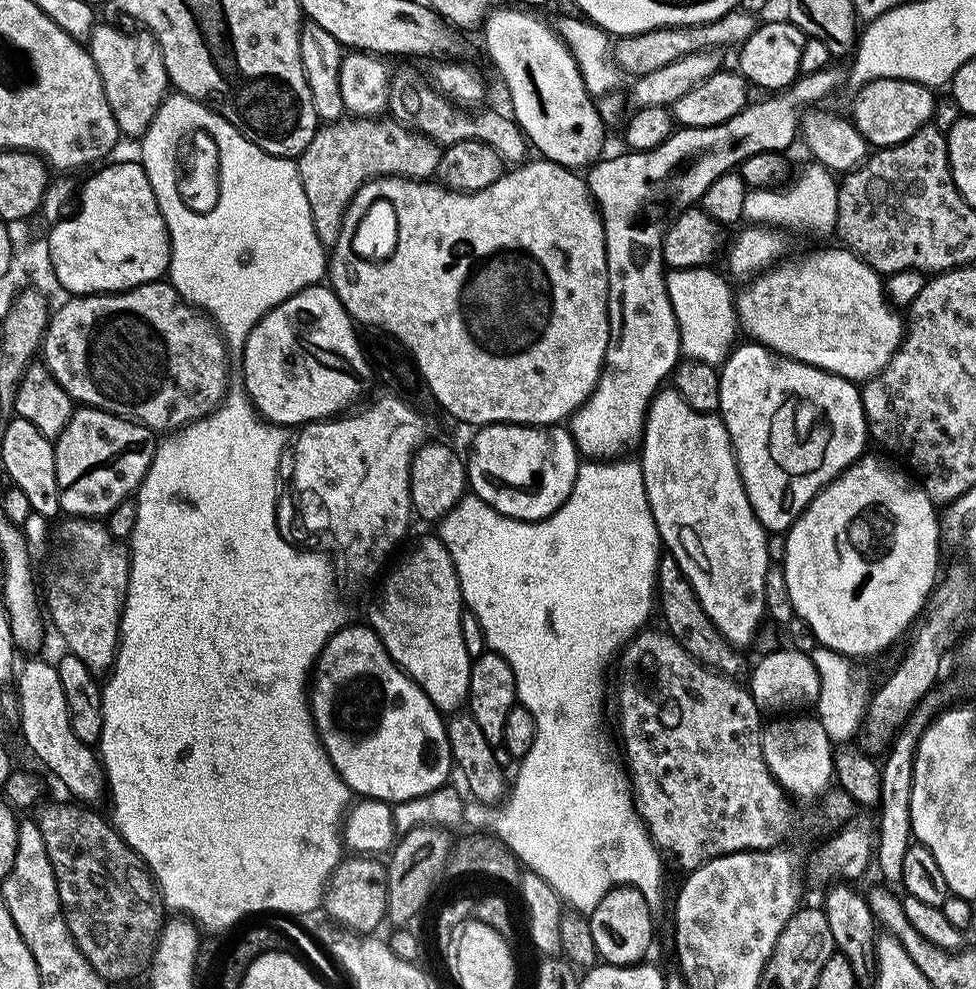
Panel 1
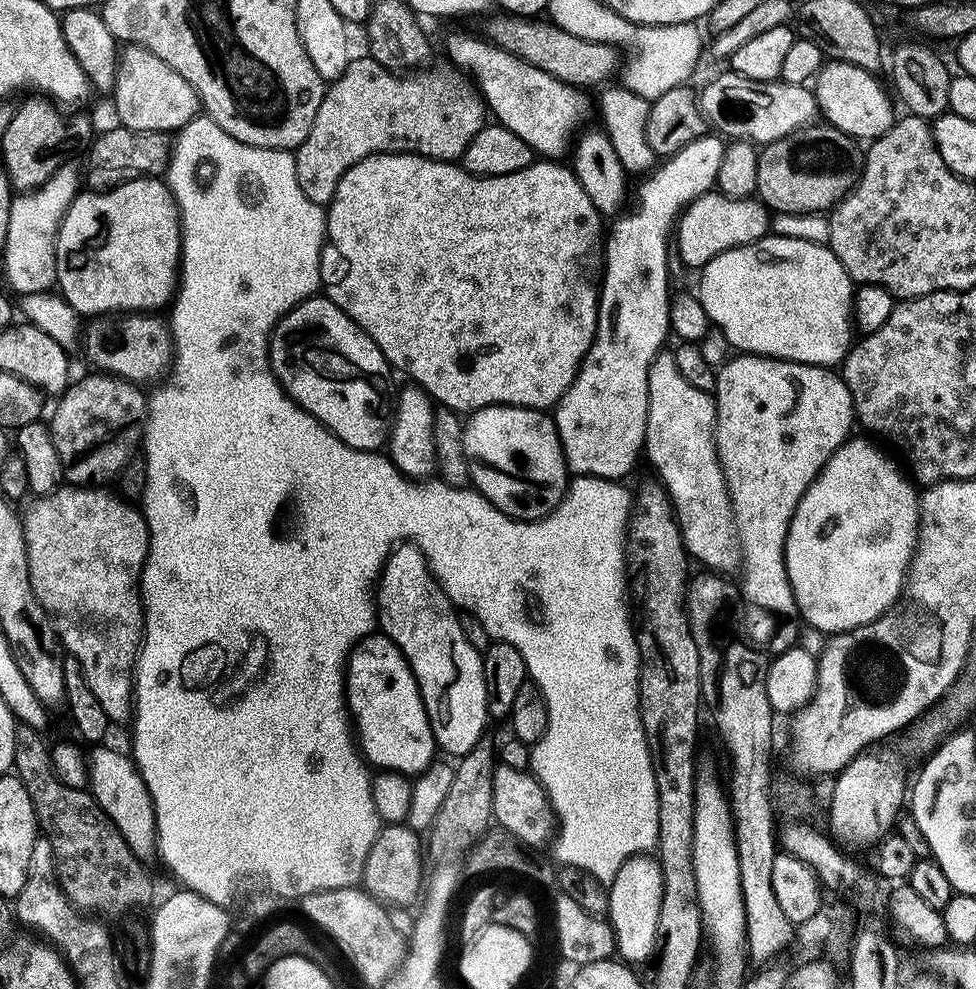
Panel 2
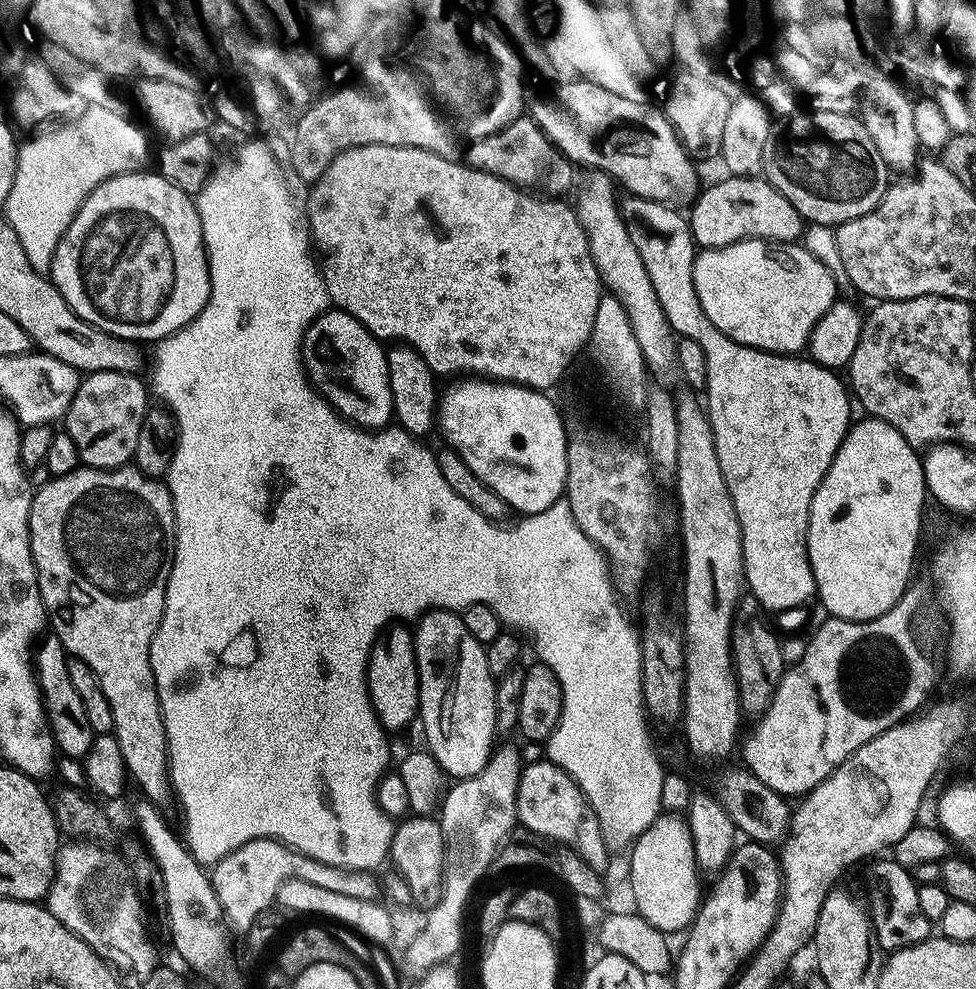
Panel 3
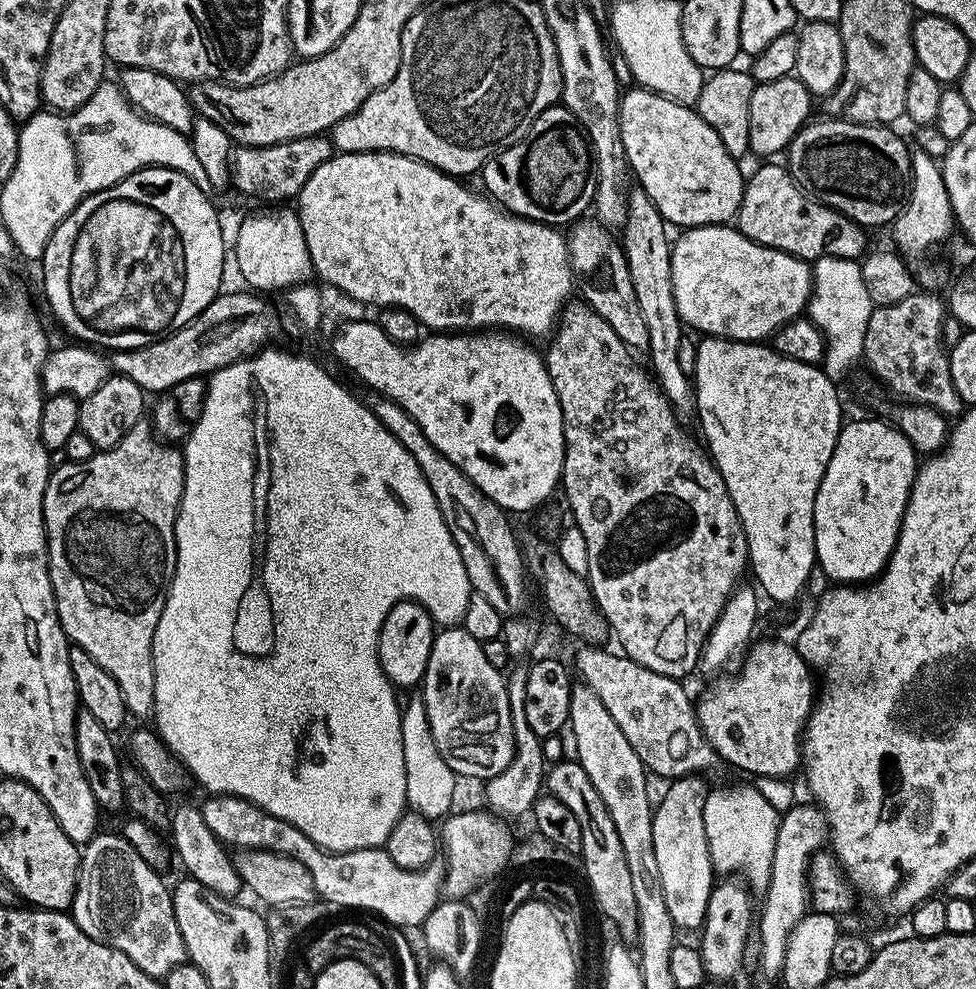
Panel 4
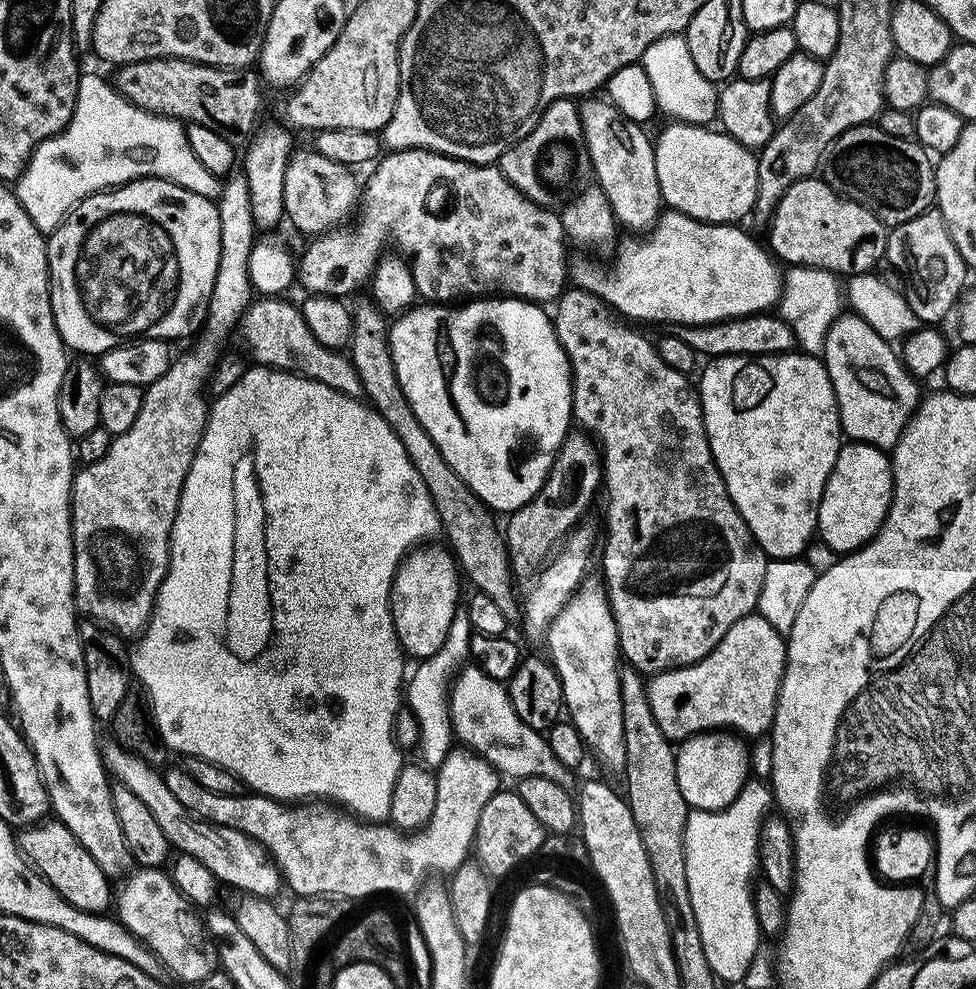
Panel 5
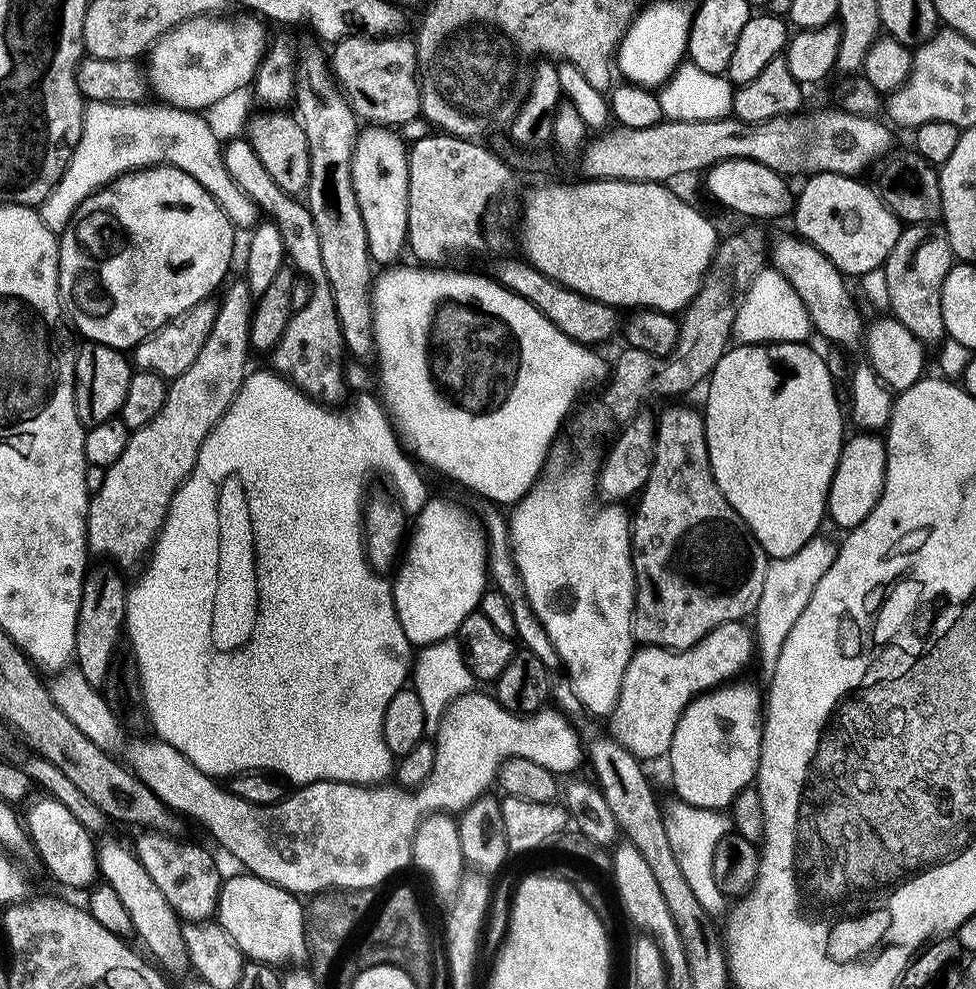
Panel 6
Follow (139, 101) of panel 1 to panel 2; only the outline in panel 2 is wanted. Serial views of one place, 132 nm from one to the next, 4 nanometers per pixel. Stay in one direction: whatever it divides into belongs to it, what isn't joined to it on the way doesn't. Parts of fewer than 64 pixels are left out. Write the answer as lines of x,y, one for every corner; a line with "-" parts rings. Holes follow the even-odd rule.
141,44
127,45
119,53
116,81
110,99
116,103
116,120
132,131
175,134
201,111
200,99
194,86
190,86
190,82
186,82
178,70
170,70
170,66
166,66
158,54
150,54
150,50

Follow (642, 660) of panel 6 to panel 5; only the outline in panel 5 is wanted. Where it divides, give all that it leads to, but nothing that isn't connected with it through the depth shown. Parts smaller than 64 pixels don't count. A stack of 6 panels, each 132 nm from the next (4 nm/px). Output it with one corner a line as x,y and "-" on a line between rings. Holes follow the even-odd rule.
758,614
738,618
730,630
714,646
706,658
694,662
685,668
675,668
655,673
647,681
647,693
650,710
657,720
658,728
668,741
683,742
699,732
727,730
744,738
755,738
767,733
776,716
776,703
780,693
780,683
784,677
784,663
788,657
788,645
785,637
766,618

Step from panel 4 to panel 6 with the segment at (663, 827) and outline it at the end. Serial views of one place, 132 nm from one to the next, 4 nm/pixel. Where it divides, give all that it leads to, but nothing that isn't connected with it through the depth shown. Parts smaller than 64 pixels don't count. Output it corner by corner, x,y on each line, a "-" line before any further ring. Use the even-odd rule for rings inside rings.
729,682
696,697
678,718
666,763
672,767
675,795
690,806
727,809
732,799
755,781
766,704
761,689
740,683

